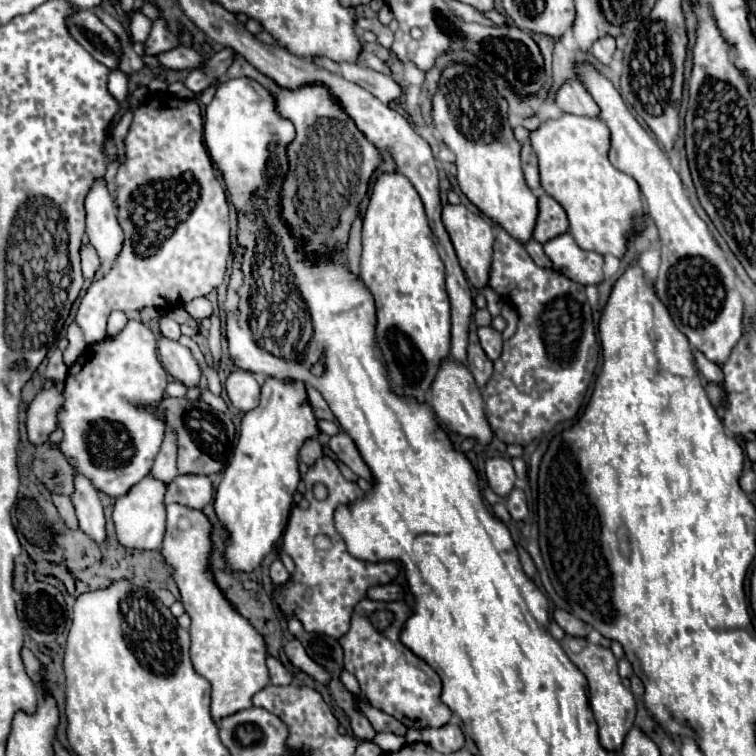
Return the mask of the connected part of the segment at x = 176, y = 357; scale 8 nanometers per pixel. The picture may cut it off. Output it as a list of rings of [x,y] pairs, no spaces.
[[[162,337],[158,343],[158,355],[164,369],[178,379],[184,387],[198,387],[200,385],[200,367],[192,357],[188,347],[182,347],[178,341]]]

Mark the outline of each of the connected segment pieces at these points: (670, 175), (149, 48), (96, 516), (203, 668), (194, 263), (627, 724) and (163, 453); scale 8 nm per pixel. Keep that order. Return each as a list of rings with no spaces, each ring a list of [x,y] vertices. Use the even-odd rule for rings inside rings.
[[[580,65],[576,71],[582,85],[598,103],[600,119],[604,119],[610,129],[612,165],[638,181],[646,201],[646,211],[658,227],[662,263],[654,285],[656,295],[666,305],[674,325],[688,337],[690,345],[700,349],[716,365],[722,365],[742,337],[744,303],[736,287],[736,273],[728,265],[726,255],[710,235],[706,223],[698,217],[696,209],[688,201],[680,175],[668,163],[652,135],[642,129],[642,125],[628,111],[614,85],[588,65]]]
[[[160,11],[160,19],[156,19],[156,23],[152,25],[150,37],[146,39],[144,45],[144,53],[147,55],[158,55],[158,53],[162,53],[162,51],[170,51],[170,49],[174,49],[174,47],[180,45],[178,35],[168,29],[162,11]]]
[[[84,475],[76,477],[76,491],[72,495],[72,503],[76,507],[76,517],[80,521],[80,529],[94,543],[104,543],[106,519],[104,519],[102,503],[98,499],[98,491],[92,487],[88,477],[84,477]]]
[[[172,503],[166,507],[166,535],[162,543],[162,555],[168,567],[172,567],[172,577],[182,597],[182,605],[192,619],[190,625],[190,657],[194,671],[206,677],[212,685],[212,717],[218,721],[220,717],[232,715],[236,711],[252,707],[252,697],[256,691],[264,689],[270,683],[270,671],[266,667],[268,649],[264,637],[252,627],[252,623],[242,617],[224,595],[220,595],[220,587],[212,583],[212,575],[208,575],[208,555],[212,555],[212,523],[202,509],[184,507],[180,503]]]
[[[164,93],[136,109],[126,137],[126,161],[116,173],[116,203],[118,223],[124,231],[124,247],[112,269],[100,281],[94,281],[80,301],[76,325],[82,329],[86,345],[106,339],[106,319],[112,311],[128,313],[144,307],[172,311],[172,307],[180,303],[206,297],[212,289],[218,289],[226,277],[230,259],[230,207],[226,189],[216,177],[204,147],[204,121],[194,99],[178,99]]]
[[[566,635],[562,639],[562,649],[566,651],[566,655],[570,657],[570,661],[584,673],[584,677],[588,679],[588,691],[590,691],[590,707],[594,713],[594,719],[598,723],[598,731],[600,731],[600,745],[606,751],[622,751],[624,745],[624,735],[630,731],[630,727],[634,725],[634,715],[636,715],[636,701],[634,695],[630,693],[630,689],[626,689],[620,681],[618,675],[618,667],[616,667],[616,657],[612,655],[610,649],[602,647],[602,645],[594,645],[586,639],[578,639],[578,637],[570,637]]]
[[[170,429],[164,435],[162,449],[160,449],[150,473],[154,479],[160,479],[164,485],[168,485],[178,475],[178,469],[176,469],[176,437]]]

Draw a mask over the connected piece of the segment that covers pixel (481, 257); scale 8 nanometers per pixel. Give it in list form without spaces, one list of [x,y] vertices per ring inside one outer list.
[[[446,203],[442,207],[442,223],[452,239],[452,245],[456,249],[456,255],[458,255],[458,261],[460,261],[460,267],[464,269],[466,273],[466,279],[476,287],[476,289],[482,289],[486,287],[486,281],[488,281],[488,271],[490,271],[490,261],[492,261],[492,245],[494,245],[494,233],[492,233],[492,227],[490,223],[486,223],[484,219],[480,219],[478,215],[470,213],[462,203],[458,205],[450,205]]]

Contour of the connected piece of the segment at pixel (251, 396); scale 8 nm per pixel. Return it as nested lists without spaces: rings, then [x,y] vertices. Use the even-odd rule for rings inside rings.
[[[236,369],[226,379],[226,391],[232,405],[240,411],[250,411],[260,401],[260,385],[252,373],[244,369]]]

